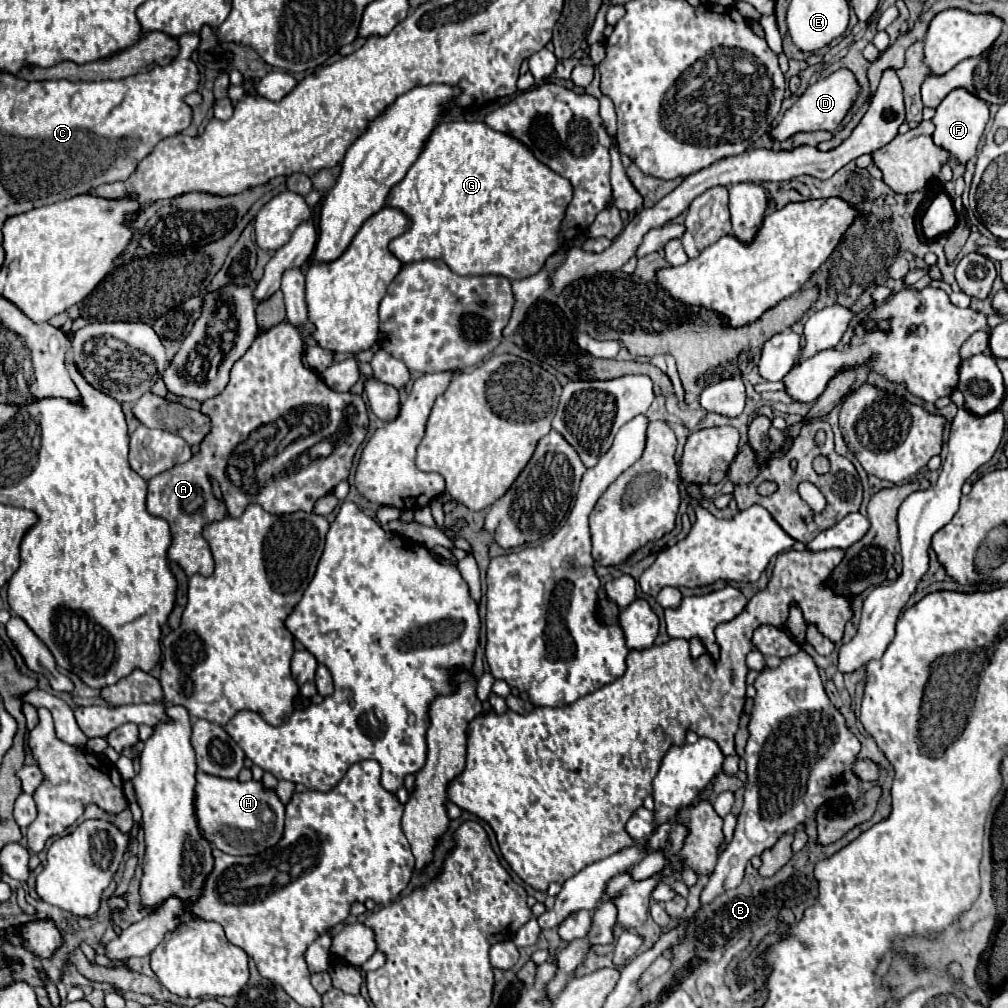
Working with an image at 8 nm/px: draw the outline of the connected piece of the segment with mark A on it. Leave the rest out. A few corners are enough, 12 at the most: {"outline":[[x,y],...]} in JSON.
{"outline":[[200,460],[148,482],[146,506],[170,524],[168,558],[214,572],[202,530],[228,512]]}

